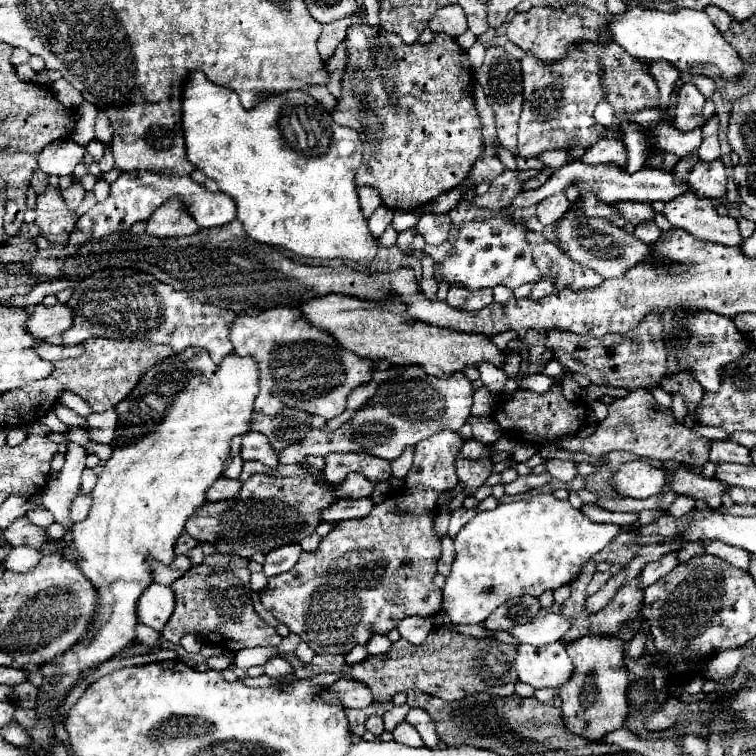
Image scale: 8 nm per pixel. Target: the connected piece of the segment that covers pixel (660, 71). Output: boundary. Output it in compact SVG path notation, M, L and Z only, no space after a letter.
M648 62L648 64L660 90L660 108L666 110L666 102L670 98L670 92L674 90L676 80L680 78L680 72L674 66L670 66L670 62Z

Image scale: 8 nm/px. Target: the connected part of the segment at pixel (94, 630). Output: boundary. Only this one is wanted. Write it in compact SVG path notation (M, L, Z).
M186 348L180 354L174 354L170 358L164 358L162 362L154 364L150 370L146 370L146 374L142 374L140 382L136 384L136 388L122 400L116 404L116 412L118 412L118 426L116 426L116 434L112 440L112 456L106 460L102 474L98 476L98 484L92 492L94 496L94 504L90 508L90 514L86 520L74 524L74 544L78 550L78 568L82 570L82 574L98 588L98 614L94 618L94 626L88 630L88 634L82 638L82 642L78 642L76 646L72 646L72 650L68 650L66 654L54 658L48 666L42 666L44 672L44 684L40 688L40 696L58 696L62 702L62 696L66 694L68 688L72 688L76 684L76 680L80 678L80 672L88 666L96 666L100 662L106 662L108 658L112 658L114 654L122 652L124 648L130 646L130 642L134 642L134 626L138 624L136 618L136 602L140 598L140 594L152 584L152 572L144 562L144 556L152 556L160 562L170 562L170 558L174 558L174 542L178 538L178 534L182 534L186 518L192 516L206 500L206 490L222 476L224 472L224 462L230 456L230 440L234 436L242 436L250 432L252 426L252 416L256 416L258 412L254 410L254 400L260 392L260 368L258 362L254 362L254 358L248 356L238 356L238 354L228 354L222 358L222 362L214 368L212 358L208 356L208 352L204 350L194 350L194 348Z

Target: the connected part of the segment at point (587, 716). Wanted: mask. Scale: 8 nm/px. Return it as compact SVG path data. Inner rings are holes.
M586 634L566 644L566 652L572 658L574 672L570 680L556 690L556 694L562 698L564 724L570 732L596 742L602 738L602 734L622 728L628 712L628 668L624 664L624 642L608 634Z

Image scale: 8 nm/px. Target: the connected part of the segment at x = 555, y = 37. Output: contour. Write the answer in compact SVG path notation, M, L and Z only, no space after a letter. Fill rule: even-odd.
M532 6L528 12L516 14L506 28L506 36L510 42L518 44L522 50L532 52L536 58L548 60L548 62L562 58L562 54L566 52L568 46L572 46L576 40L580 42L584 38L580 16L566 14L564 10L552 8L552 6Z

